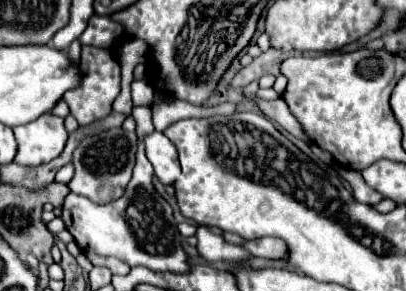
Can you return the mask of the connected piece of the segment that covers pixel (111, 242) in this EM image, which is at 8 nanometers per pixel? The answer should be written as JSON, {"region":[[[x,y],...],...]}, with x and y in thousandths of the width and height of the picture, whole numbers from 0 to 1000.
{"region":[[[335,364],[325,385],[335,412],[340,522],[325,619],[296,687],[281,701],[232,701],[192,667],[167,667],[153,715],[153,756],[163,790],[182,811],[187,838],[212,873],[281,880],[310,900],[320,921],[360,914],[379,935],[468,935],[468,893],[448,845],[448,811],[433,784],[424,708],[374,639],[374,564],[355,536],[355,467],[379,454],[369,364]]]}

